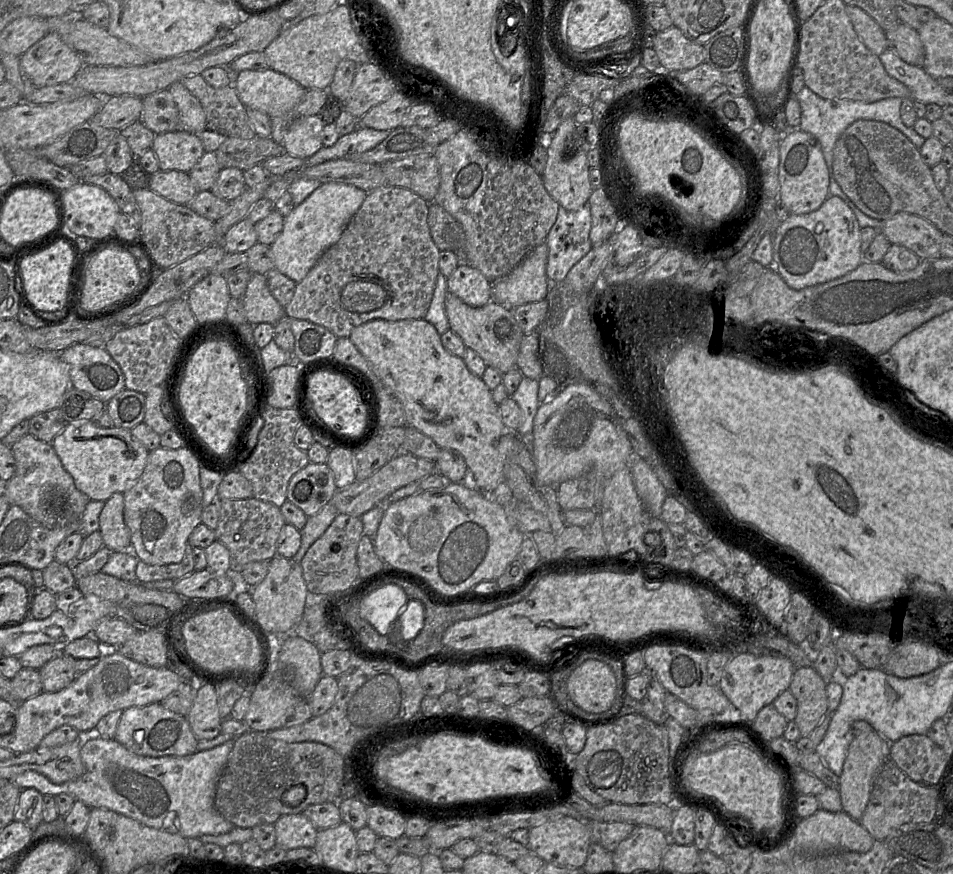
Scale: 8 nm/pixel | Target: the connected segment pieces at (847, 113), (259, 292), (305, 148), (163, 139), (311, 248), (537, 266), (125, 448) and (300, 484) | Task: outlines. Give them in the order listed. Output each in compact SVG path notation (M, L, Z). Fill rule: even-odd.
M805 86L797 94L797 100L801 106L800 129L807 133L812 134L820 142L825 163L827 165L828 173L829 173L830 195L838 196L848 205L848 207L855 214L861 229L865 227L871 227L876 229L879 232L882 232L883 222L870 218L867 215L865 215L861 210L859 210L857 206L844 194L844 192L836 182L834 173L833 173L834 148L837 140L840 138L842 133L852 123L856 122L857 120L875 120L875 121L887 123L890 126L898 129L914 144L916 148L920 149L923 146L926 139L920 136L913 129L913 127L909 128L903 123L901 119L901 113L900 113L900 108L901 108L903 99L898 97L893 97L893 98L887 98L887 99L883 99L873 103L863 103L863 102L849 100L849 99L824 99L818 96L816 93L814 93L810 88Z
M252 273L242 301L246 318L252 325L260 323L275 325L286 317L284 307L268 288L266 275Z
M319 115L294 118L282 136L282 146L288 154L308 159L322 147L324 122Z
M172 131L155 136L152 144L162 171L190 173L205 154L198 134Z
M322 183L285 217L282 231L271 244L274 267L296 283L301 282L319 258L341 237L368 192L344 183Z
M546 240L536 246L507 275L492 282L492 300L506 309L546 299L549 279L546 275Z
M73 421L51 442L65 470L72 476L79 491L90 500L107 501L114 493L124 493L142 475L150 453L131 433L122 427L103 428L92 421Z
M309 462L290 479L287 500L311 517L330 502L336 492L334 475L328 465Z

